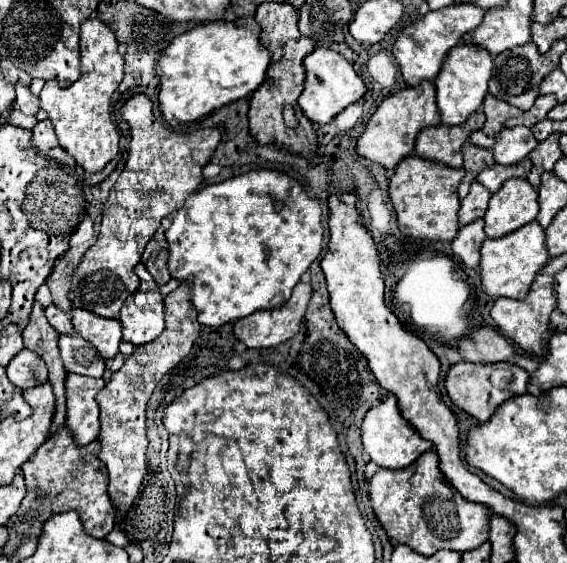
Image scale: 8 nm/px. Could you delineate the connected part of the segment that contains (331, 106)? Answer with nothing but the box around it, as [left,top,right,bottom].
[298,47,366,123]

